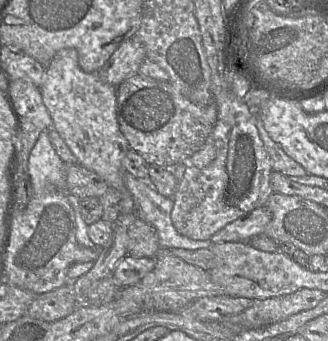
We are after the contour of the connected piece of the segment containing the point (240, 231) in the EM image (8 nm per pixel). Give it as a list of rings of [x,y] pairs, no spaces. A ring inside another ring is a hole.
[[[266,206],[258,207],[244,216],[227,224],[210,238],[213,244],[225,242],[247,242],[262,234],[272,214]]]

